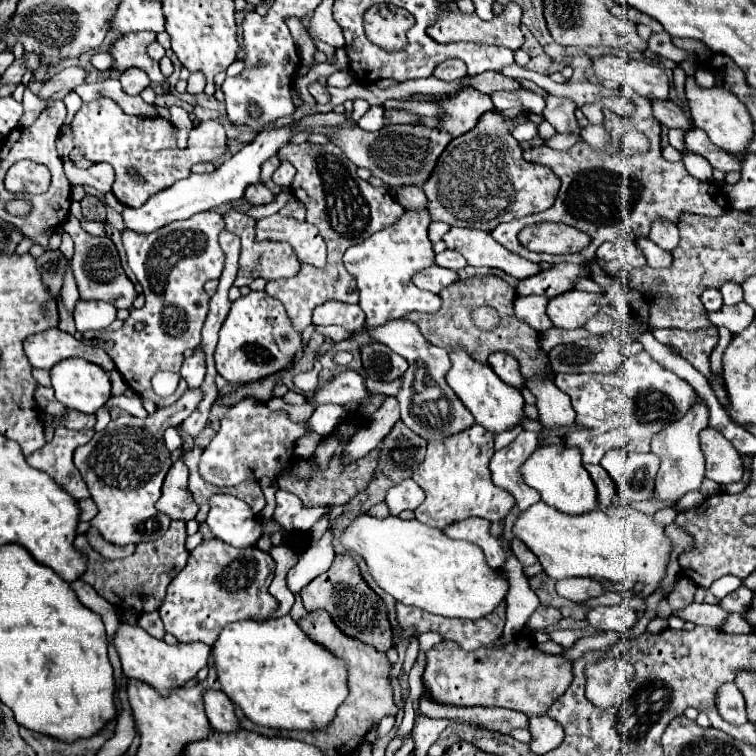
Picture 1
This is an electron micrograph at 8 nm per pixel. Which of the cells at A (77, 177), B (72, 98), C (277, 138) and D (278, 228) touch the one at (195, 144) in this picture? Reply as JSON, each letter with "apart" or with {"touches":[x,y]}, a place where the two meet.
{"A":{"touches":[112,169]},"B":{"touches":[76,112]},"C":{"touches":[158,192]},"D":"apart"}

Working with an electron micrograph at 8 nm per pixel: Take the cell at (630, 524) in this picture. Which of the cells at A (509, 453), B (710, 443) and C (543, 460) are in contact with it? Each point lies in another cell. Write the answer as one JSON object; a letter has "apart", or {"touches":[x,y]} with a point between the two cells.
{"A":{"touches":[530,506]},"B":"apart","C":{"touches":[564,512]}}

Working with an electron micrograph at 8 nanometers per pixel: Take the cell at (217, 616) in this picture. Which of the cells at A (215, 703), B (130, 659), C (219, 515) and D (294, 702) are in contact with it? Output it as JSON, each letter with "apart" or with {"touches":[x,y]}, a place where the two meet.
{"A":"apart","B":{"touches":[197,641]},"C":{"touches":[233,545]},"D":{"touches":[237,621]}}

